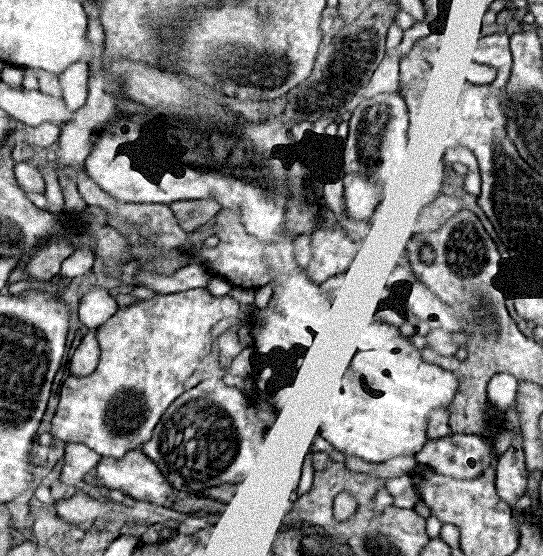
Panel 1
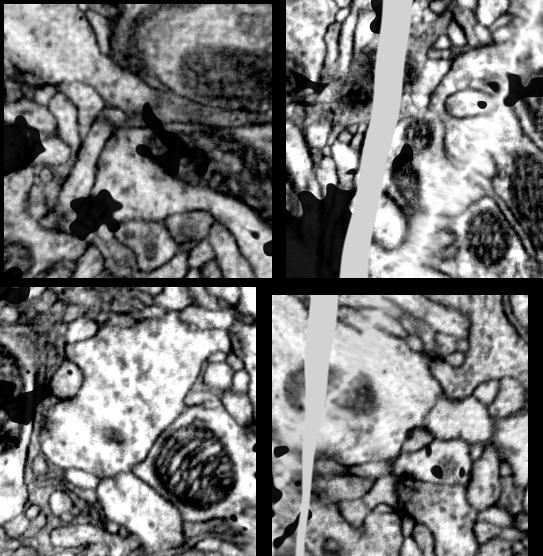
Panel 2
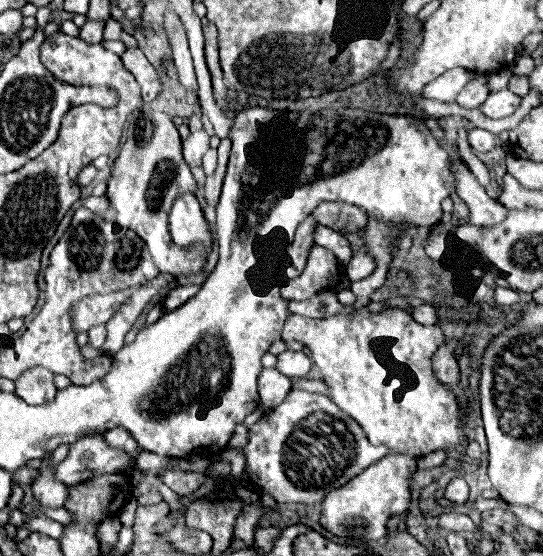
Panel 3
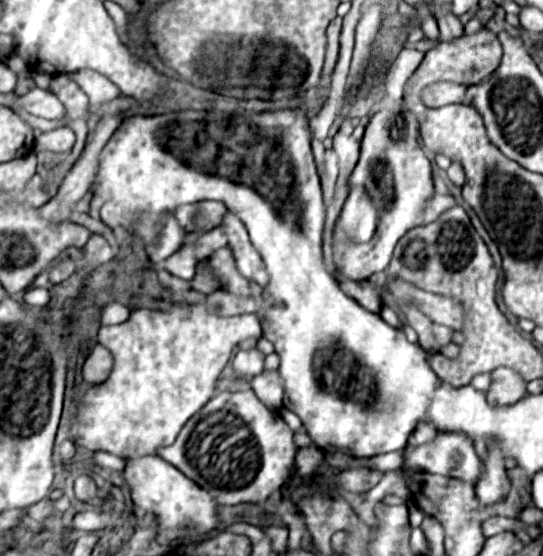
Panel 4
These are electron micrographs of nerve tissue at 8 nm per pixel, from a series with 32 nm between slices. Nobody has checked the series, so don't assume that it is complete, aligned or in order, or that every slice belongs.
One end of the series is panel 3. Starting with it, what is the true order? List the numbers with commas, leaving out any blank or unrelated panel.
3, 4, 2, 1

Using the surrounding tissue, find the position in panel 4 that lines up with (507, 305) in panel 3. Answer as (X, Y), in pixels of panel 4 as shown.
(35, 305)

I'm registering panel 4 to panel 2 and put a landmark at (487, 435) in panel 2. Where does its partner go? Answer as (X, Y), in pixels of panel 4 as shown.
(488, 426)

